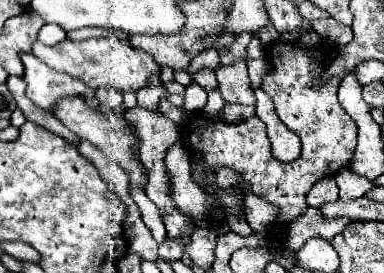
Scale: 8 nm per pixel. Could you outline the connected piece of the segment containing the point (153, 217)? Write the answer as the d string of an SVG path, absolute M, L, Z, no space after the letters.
M132 187L130 191L132 191L132 199L136 201L136 205L138 205L140 211L142 211L142 219L144 219L146 227L152 231L154 239L156 239L158 243L162 243L162 241L166 239L166 229L164 229L164 223L162 223L162 217L160 217L158 207L148 199L148 195L146 195L142 189Z

